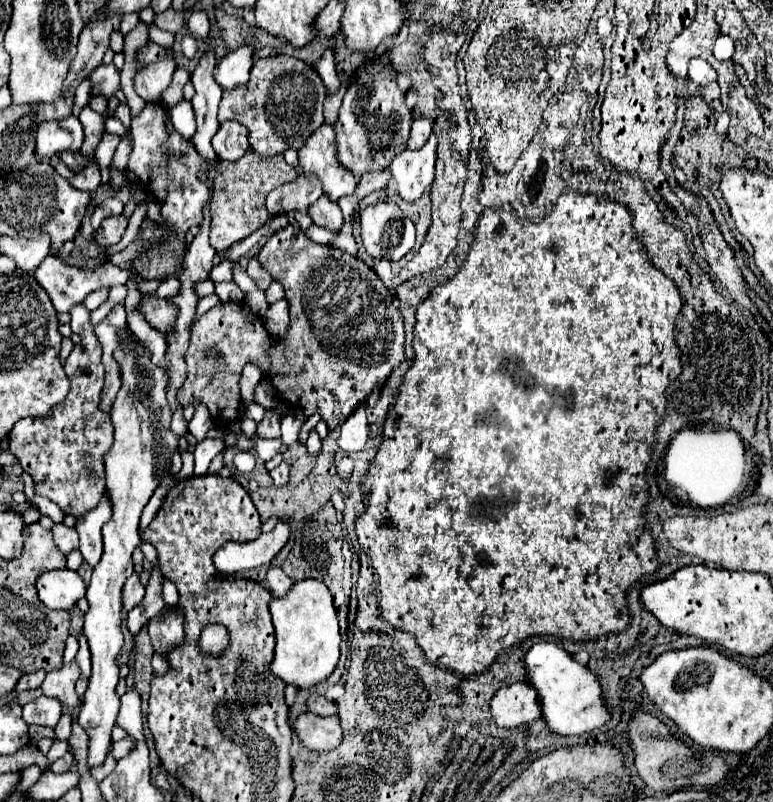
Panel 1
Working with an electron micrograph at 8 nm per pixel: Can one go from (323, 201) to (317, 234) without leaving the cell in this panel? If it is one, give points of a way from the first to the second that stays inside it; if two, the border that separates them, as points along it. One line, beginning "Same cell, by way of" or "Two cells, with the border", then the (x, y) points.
Two cells, with the border (315, 225), (321, 226), (322, 228), (328, 230), (340, 231)

